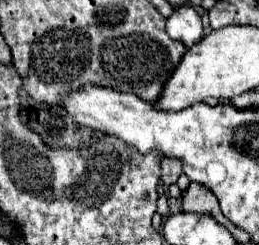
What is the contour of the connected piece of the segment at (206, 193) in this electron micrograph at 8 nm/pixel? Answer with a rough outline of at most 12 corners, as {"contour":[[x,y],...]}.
{"contour":[[196,182],[182,194],[184,210],[210,214],[228,228],[216,196]]}

